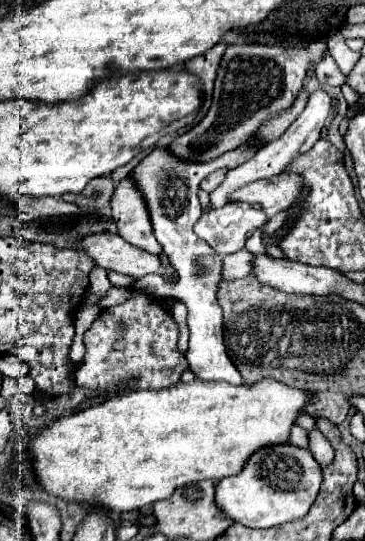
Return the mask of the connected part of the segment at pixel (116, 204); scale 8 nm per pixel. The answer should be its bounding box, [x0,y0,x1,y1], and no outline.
[110,179,162,255]

